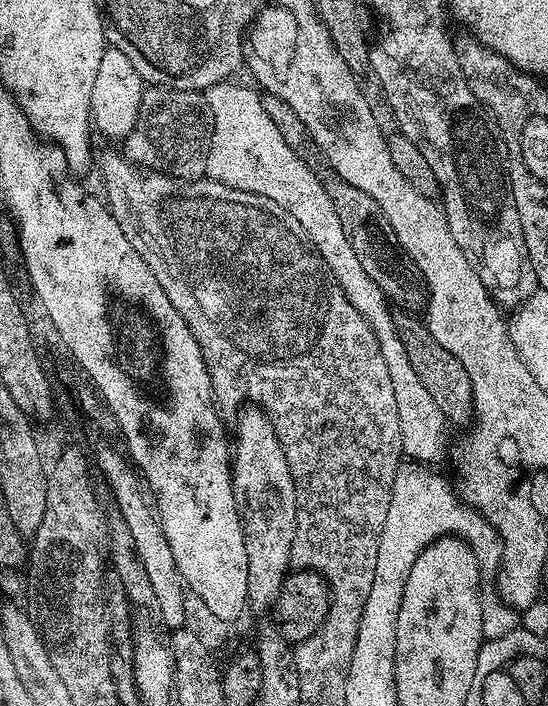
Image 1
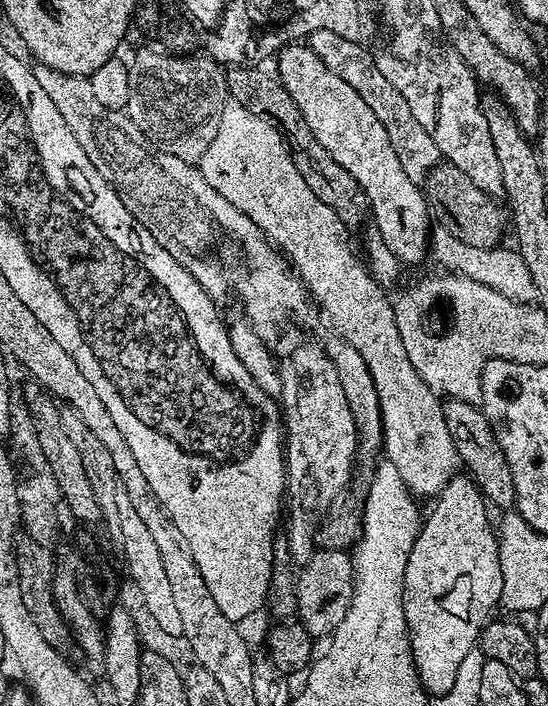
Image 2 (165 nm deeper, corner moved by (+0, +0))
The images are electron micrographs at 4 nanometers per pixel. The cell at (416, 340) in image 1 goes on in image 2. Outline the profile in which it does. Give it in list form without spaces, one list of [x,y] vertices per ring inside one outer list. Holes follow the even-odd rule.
[[[445,399],[443,405],[446,430],[450,430],[450,438],[454,438],[454,446],[458,450],[460,463],[466,469],[467,475],[472,477],[481,496],[493,509],[511,509],[516,502],[514,474],[510,474],[510,462],[506,462],[506,454],[502,454],[502,446],[498,446],[491,422],[484,417],[483,411],[476,404]]]

